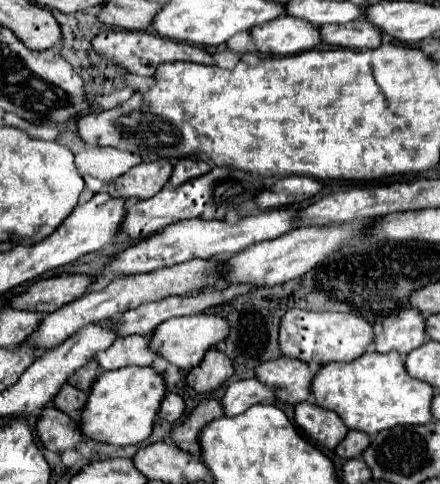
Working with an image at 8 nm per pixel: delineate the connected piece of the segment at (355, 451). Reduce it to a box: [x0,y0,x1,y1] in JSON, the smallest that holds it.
[336,431,370,459]

